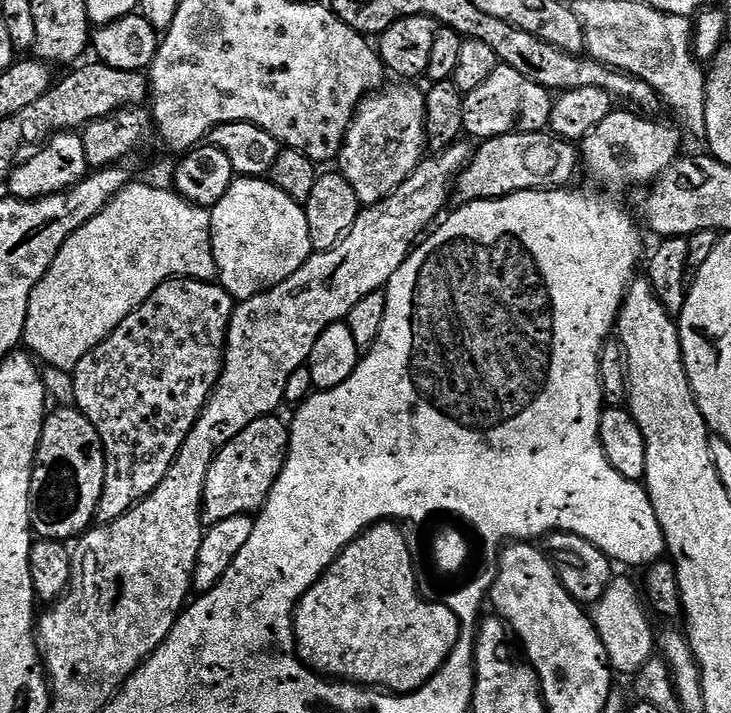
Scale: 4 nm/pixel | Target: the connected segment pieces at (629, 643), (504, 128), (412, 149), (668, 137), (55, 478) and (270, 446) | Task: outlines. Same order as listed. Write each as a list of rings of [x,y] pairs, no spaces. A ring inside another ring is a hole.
[[[615,575],[610,586],[596,604],[592,606],[590,615],[592,622],[600,636],[604,648],[607,651],[607,656],[613,671],[619,675],[629,674],[635,675],[644,668],[649,660],[653,659],[656,652],[656,630],[653,630],[652,624],[648,618],[650,617],[649,611],[645,608],[641,593],[639,592],[637,583],[635,584],[626,576]]]
[[[497,66],[478,90],[464,96],[464,131],[469,137],[477,136],[480,142],[511,132],[543,132],[552,123],[553,103],[549,89],[530,82],[518,70]]]
[[[392,82],[367,95],[360,101],[352,125],[344,135],[344,144],[338,157],[338,172],[345,176],[354,188],[361,205],[367,206],[382,202],[397,186],[408,177],[426,156],[424,139],[424,97],[412,82]]]
[[[613,114],[607,116],[582,141],[582,164],[588,167],[588,172],[596,180],[609,184],[612,188],[636,188],[639,184],[651,185],[664,175],[664,171],[681,155],[680,132],[668,124],[660,124],[656,120],[643,120],[641,116],[631,114]]]
[[[75,406],[57,408],[60,408],[57,412],[47,413],[44,429],[40,435],[40,445],[36,451],[36,465],[32,468],[30,486],[32,530],[37,537],[46,540],[72,542],[93,527],[96,507],[104,489],[104,447],[98,430],[80,413],[79,408]]]
[[[273,414],[250,422],[250,426],[242,430],[242,434],[235,436],[226,447],[216,453],[216,459],[212,461],[206,478],[202,505],[203,519],[209,525],[226,518],[259,513],[268,501],[268,495],[288,459],[290,428],[278,417],[279,415]]]

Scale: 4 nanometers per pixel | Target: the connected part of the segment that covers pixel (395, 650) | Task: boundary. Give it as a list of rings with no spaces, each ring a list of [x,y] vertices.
[[[381,522],[372,525],[358,537],[352,540],[340,552],[339,558],[329,566],[324,573],[306,590],[306,594],[301,598],[300,603],[296,605],[296,614],[294,617],[294,627],[296,630],[296,653],[305,663],[308,663],[315,671],[328,678],[349,682],[358,686],[386,686],[389,691],[396,694],[405,692],[416,692],[427,681],[437,673],[437,670],[443,668],[449,654],[454,650],[454,646],[460,640],[460,619],[454,614],[454,610],[448,607],[447,603],[431,604],[428,600],[420,597],[420,592],[416,589],[416,572],[412,569],[414,565],[414,552],[410,547],[410,540],[403,536],[396,528],[397,525],[392,522]]]

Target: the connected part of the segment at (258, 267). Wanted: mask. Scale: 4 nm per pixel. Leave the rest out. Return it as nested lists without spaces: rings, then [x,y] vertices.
[[[233,179],[226,194],[222,194],[220,201],[210,211],[212,253],[216,263],[218,283],[230,293],[233,301],[249,300],[267,288],[278,286],[278,282],[290,278],[290,274],[294,274],[294,270],[302,267],[313,253],[305,209],[294,198],[282,194],[282,190],[275,188],[267,179]]]

